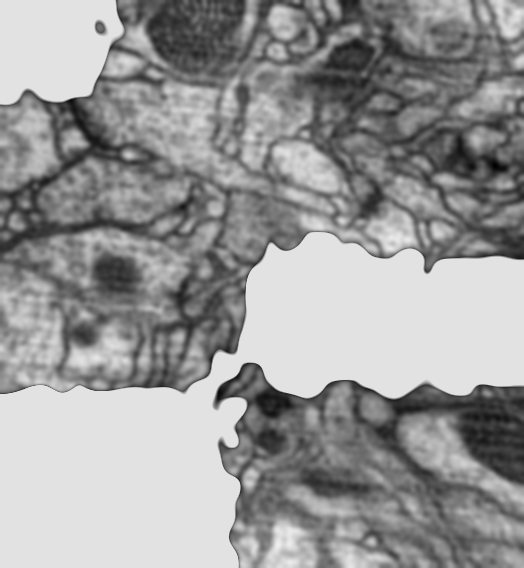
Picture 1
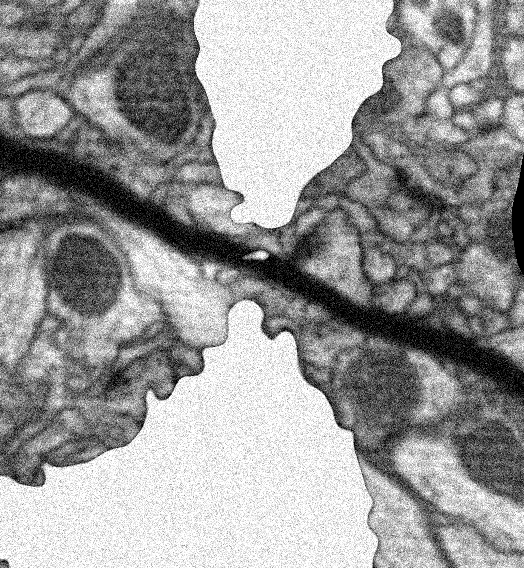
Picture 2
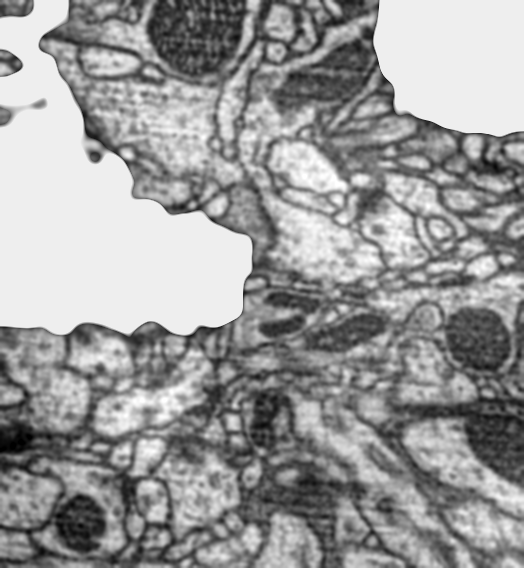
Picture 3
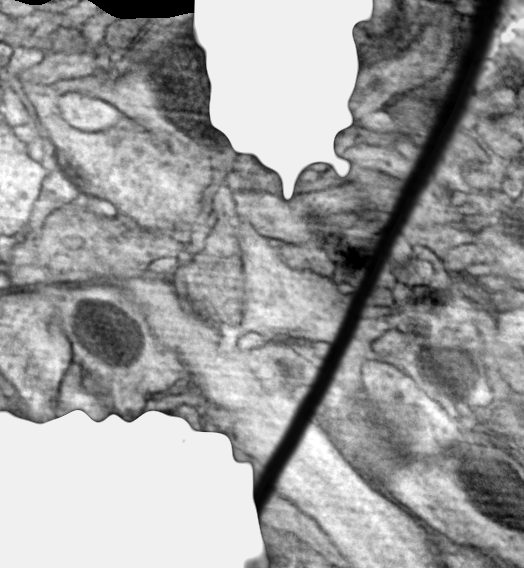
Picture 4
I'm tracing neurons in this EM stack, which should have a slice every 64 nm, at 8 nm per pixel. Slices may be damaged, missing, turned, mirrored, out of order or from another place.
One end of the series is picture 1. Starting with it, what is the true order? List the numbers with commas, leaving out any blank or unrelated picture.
1, 3, 4, 2

